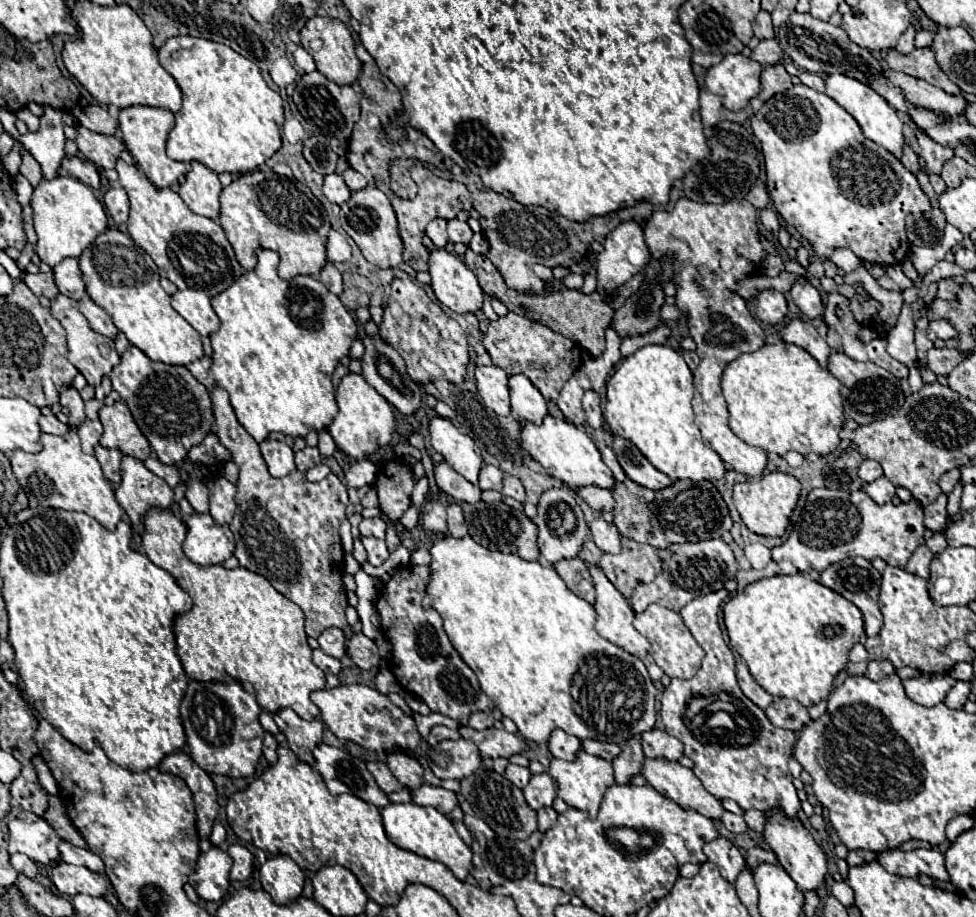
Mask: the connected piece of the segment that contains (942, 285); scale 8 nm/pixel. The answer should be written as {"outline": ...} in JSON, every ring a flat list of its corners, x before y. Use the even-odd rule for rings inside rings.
{"outline":[[939,280,939,294,937,298,941,300,955,300,957,296,957,286,951,280]]}

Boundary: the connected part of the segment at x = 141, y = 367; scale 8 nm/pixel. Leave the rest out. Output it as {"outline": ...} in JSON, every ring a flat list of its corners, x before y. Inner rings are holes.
{"outline":[[129,346,121,356,121,364,109,374,113,390,127,402,137,426,149,440,163,464,179,466,187,450,199,444,213,428,213,408,207,388,193,378,185,366,169,366,153,362,139,348]]}

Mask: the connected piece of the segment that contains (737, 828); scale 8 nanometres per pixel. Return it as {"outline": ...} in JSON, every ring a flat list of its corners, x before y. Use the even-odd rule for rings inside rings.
{"outline":[[725,812,725,814,723,814,723,824,725,824,725,828,727,828,729,832,733,832,733,834,745,834,745,832,747,832,747,824,745,824,743,816]]}

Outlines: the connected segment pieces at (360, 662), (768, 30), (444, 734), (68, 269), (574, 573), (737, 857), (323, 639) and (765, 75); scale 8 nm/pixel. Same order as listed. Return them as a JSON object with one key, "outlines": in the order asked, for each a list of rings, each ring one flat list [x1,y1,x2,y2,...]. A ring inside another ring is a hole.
{"outlines":[[[355,634,355,636,347,642,347,652,349,652,351,660,353,660,359,668,363,668,363,670,371,670,371,668,379,666,379,660,381,660,379,648,377,648,377,644,375,644,371,638,367,638,365,634]],[[761,10,753,22,753,32,759,40,765,40,765,38,773,38,775,32,773,32,773,24,771,24,771,14]],[[435,726,435,728,431,730,427,742,429,742,431,746,435,746,435,744,439,744,441,740,447,740,447,738,457,740,457,738,461,738,461,734,459,734,459,730,451,730,451,728,447,728,447,726]],[[65,258,61,264,53,268,53,274,55,274,55,284,61,294,73,300,81,300,85,296,87,288,83,284,79,262,75,258]],[[571,558,571,560,559,560,559,564,551,564,555,568,555,572,563,578,563,582,567,584,567,588,581,596,587,602,595,602,595,590,593,590,593,582,591,576,587,572,587,566,581,558]],[[717,838,717,840,707,842,703,846,703,854,707,856,709,862,713,862,719,868,721,876,727,878,729,882,735,882,737,874,745,868,745,858,737,850,737,846,733,846,725,838]],[[339,628,323,630,317,642,319,642,321,650,333,658,341,658,345,654,345,636]],[[773,64,773,66,765,66,761,72,761,94,759,100,765,102,771,96,775,96,777,92,785,92,791,88,791,76,787,74,787,70,783,68,783,64]]]}

